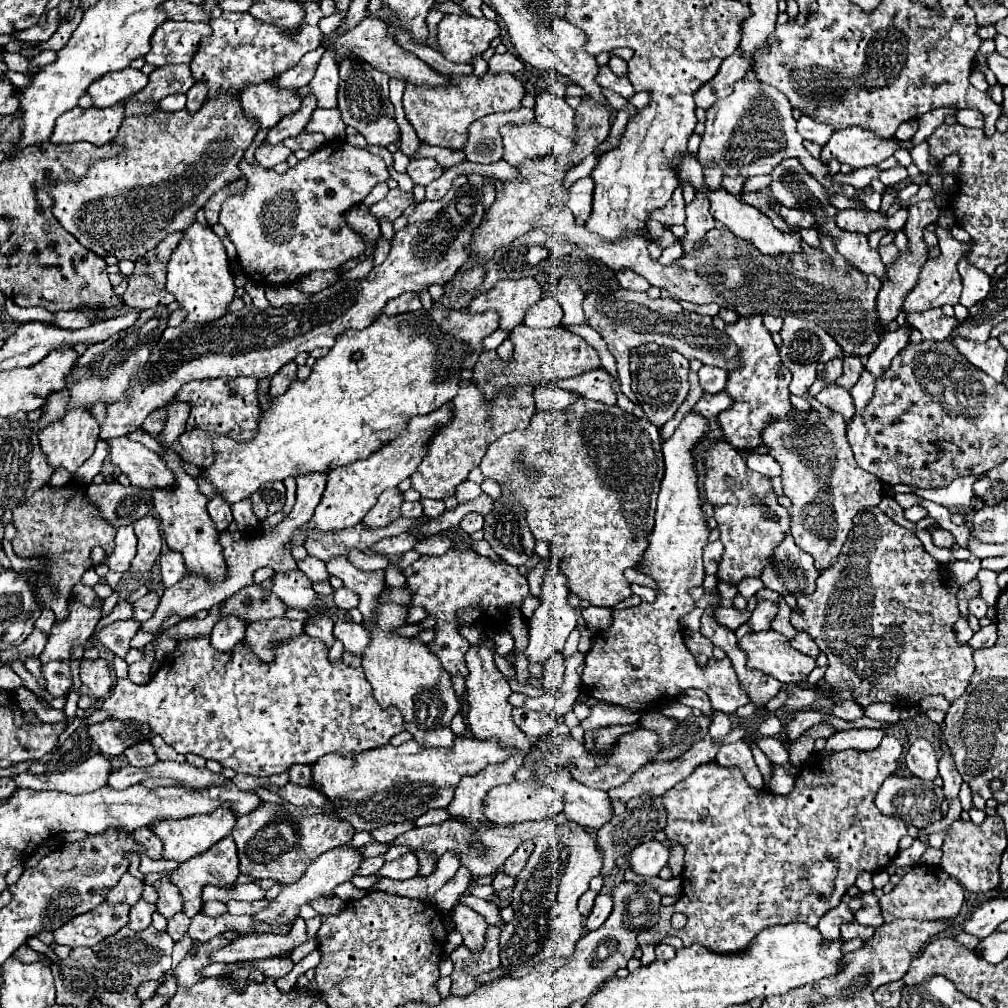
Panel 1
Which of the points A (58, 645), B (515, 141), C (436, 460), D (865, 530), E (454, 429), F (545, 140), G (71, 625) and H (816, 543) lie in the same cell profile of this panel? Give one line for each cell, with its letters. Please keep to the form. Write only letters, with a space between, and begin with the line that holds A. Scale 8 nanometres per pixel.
A G
B F
C E
D
H

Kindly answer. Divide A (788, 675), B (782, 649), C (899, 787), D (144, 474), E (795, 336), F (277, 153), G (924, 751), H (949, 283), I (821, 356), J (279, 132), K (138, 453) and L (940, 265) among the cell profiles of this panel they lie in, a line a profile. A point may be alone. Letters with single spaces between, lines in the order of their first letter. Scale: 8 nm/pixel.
A B
C
D K
E I
F
G
H L
J

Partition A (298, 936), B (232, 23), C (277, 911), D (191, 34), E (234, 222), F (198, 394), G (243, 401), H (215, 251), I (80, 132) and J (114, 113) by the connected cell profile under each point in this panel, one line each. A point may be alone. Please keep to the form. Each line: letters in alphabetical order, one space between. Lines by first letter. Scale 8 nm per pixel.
A
B
C
D
E
F G
H
I J

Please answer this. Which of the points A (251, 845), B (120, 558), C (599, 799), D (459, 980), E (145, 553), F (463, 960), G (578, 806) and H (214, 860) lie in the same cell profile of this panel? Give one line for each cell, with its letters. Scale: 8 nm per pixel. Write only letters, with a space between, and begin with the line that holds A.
A
B
C G
D F
E
H

